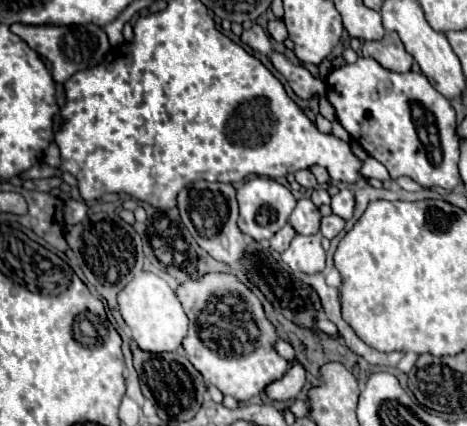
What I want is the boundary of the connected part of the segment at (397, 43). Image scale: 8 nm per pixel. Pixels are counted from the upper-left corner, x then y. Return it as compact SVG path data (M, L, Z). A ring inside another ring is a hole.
M389 35L383 41L375 43L375 41L365 41L363 43L363 55L367 57L367 53L385 69L389 71L397 71L397 73L407 73L413 65L413 57L405 51L403 41L399 39L399 35Z

